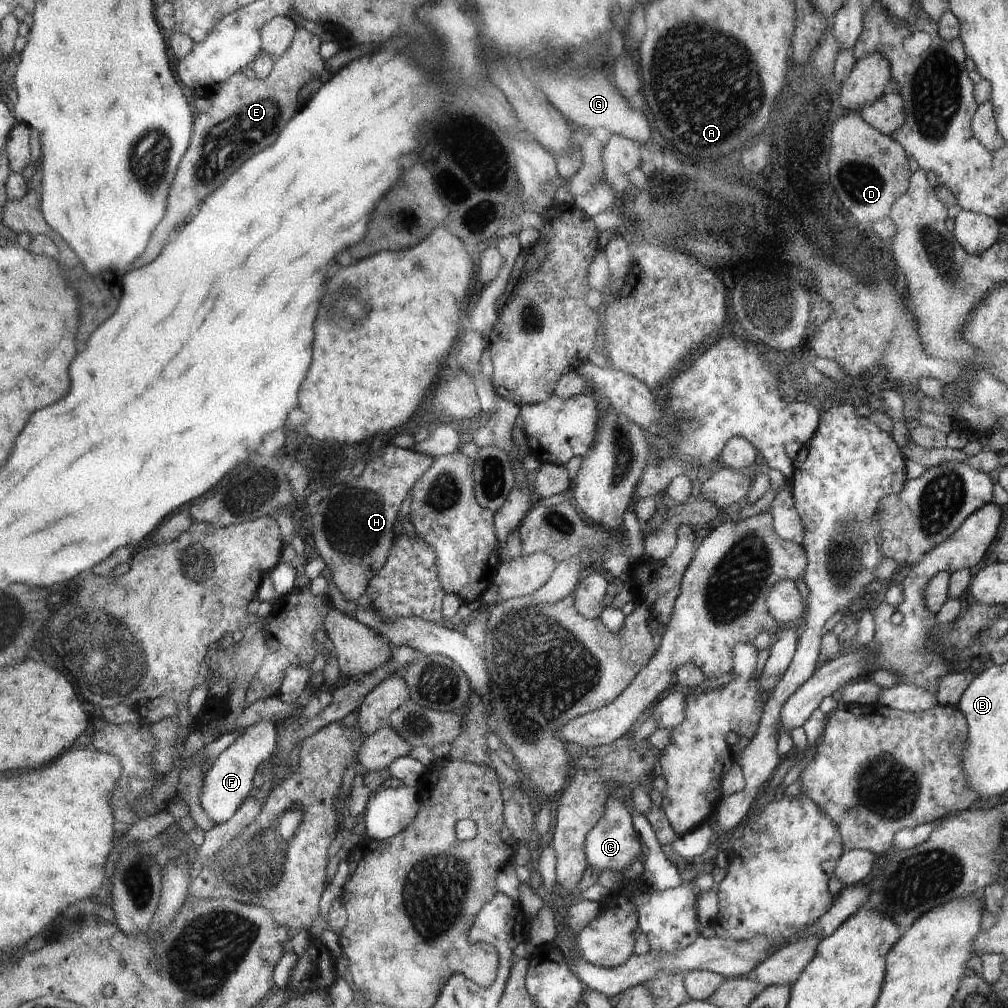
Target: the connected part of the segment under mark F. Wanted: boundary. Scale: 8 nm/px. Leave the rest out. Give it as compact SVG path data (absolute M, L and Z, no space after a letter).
M261 721L243 730L237 742L213 761L206 775L201 803L216 827L234 818L243 804L256 794L253 778L262 762L274 760L279 748L279 738L278 723Z

